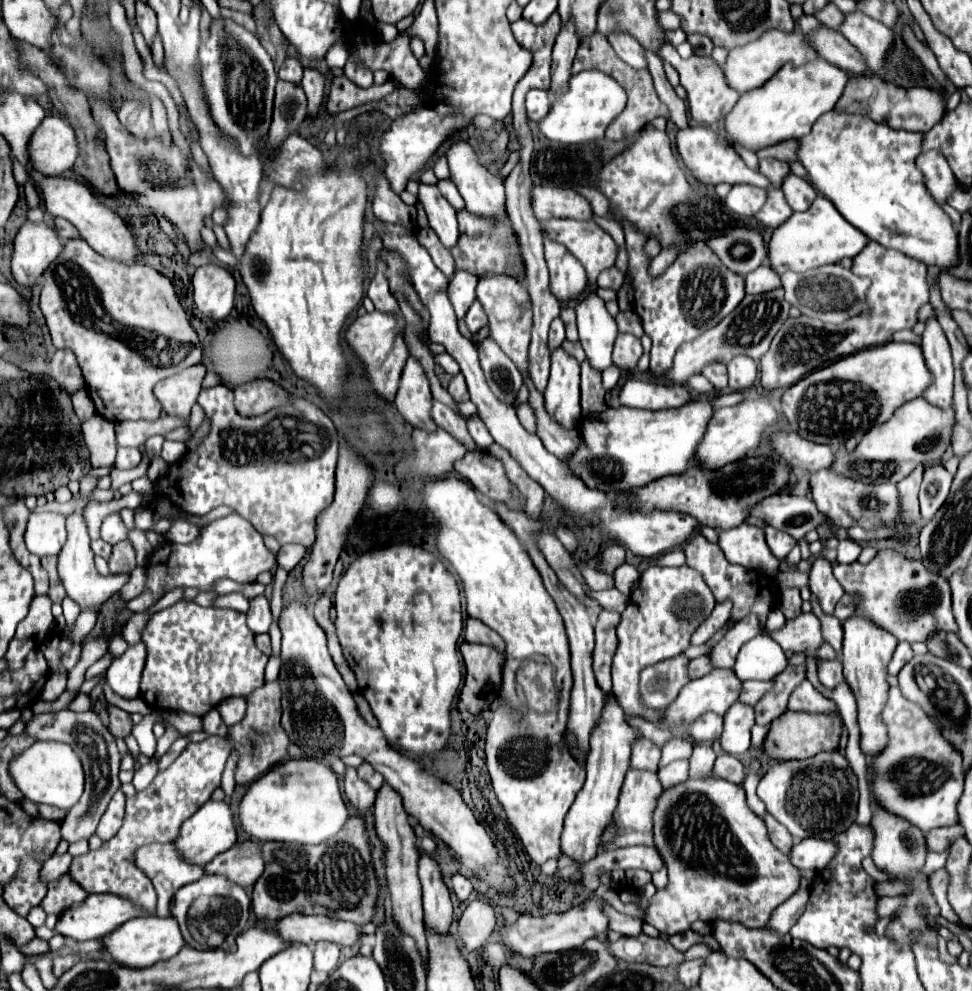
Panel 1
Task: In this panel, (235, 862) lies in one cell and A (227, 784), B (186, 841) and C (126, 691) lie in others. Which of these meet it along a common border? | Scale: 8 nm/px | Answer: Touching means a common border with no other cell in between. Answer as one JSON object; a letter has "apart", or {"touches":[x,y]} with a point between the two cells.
{"A":"apart","B":{"touches":[220,853]},"C":"apart"}

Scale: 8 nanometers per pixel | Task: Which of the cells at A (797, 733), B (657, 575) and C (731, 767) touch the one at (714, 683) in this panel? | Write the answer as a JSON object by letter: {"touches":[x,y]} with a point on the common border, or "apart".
{"A":"apart","B":{"touches":[664,717]},"C":"apart"}

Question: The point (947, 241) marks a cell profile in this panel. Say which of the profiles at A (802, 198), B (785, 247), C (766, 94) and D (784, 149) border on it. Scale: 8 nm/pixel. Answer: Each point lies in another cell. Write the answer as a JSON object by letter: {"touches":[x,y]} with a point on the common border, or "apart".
{"A":{"touches":[815,189]},"B":{"touches":[844,217]},"C":{"touches":[815,122]},"D":{"touches":[797,150]}}

